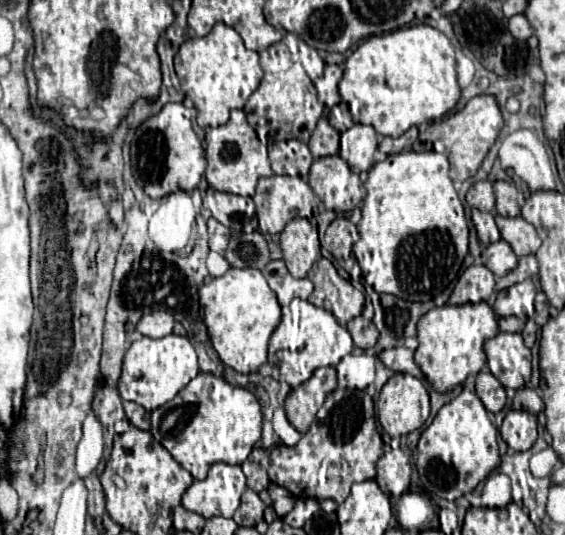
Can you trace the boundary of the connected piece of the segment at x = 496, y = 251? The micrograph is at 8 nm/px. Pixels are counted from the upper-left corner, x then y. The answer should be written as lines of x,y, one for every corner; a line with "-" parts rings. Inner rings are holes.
498,240
498,242
490,244
483,252
482,260
496,277
508,274
518,264
518,256
514,254
512,246
504,240

